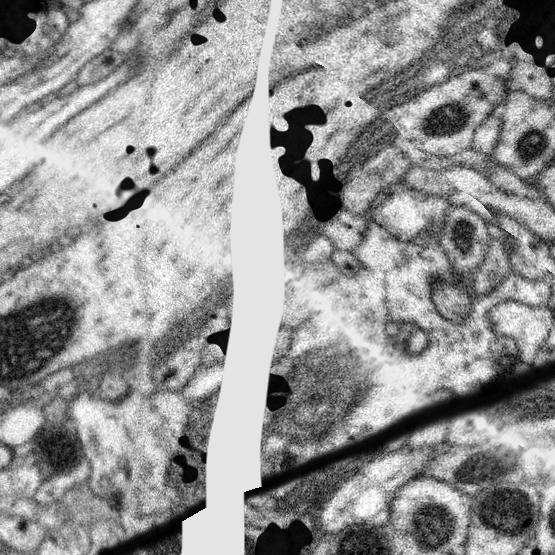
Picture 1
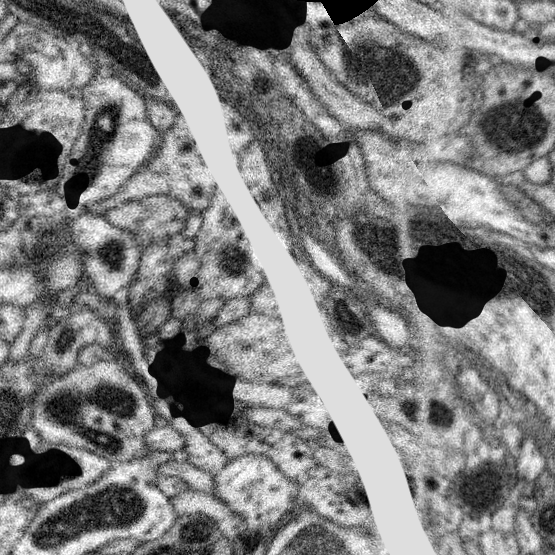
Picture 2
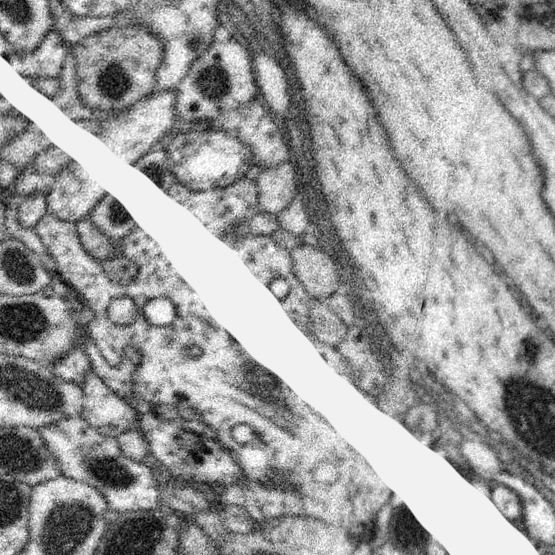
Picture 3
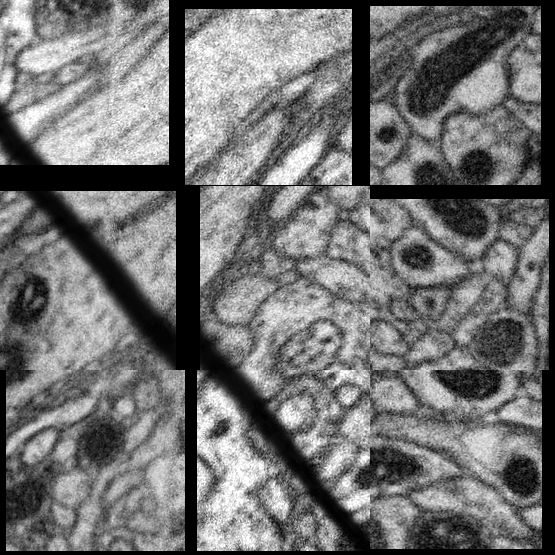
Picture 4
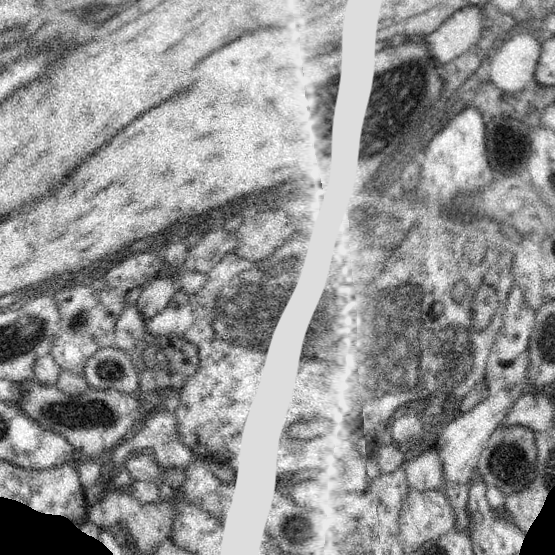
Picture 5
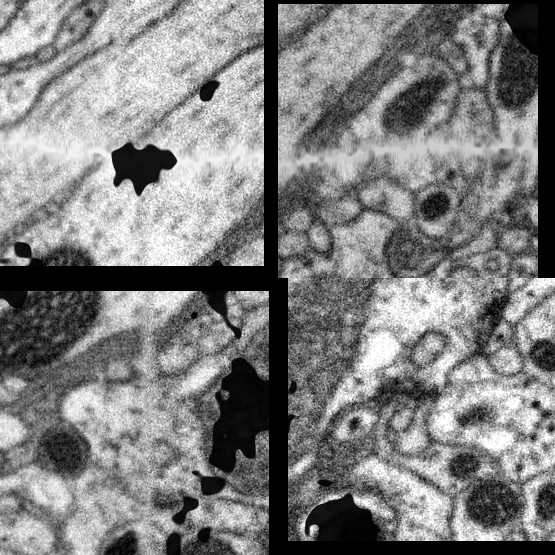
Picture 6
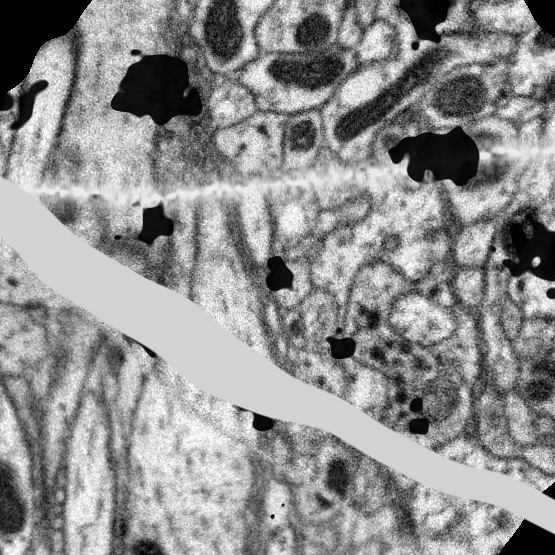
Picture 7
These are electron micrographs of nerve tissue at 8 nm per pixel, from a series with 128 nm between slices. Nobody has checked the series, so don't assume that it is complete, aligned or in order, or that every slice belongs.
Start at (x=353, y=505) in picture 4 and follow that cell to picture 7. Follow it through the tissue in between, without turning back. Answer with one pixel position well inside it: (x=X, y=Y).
(x=541, y=285)

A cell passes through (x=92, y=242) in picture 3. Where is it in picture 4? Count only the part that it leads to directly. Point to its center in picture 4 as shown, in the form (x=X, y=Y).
(x=430, y=305)

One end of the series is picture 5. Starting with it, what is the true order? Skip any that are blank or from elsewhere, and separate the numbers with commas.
5, 6, 1, 3, 4, 7, 2

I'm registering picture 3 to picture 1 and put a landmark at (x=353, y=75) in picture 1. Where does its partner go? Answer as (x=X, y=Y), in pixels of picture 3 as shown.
(x=297, y=55)

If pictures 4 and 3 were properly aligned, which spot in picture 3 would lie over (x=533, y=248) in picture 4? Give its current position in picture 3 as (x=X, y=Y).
(x=16, y=176)

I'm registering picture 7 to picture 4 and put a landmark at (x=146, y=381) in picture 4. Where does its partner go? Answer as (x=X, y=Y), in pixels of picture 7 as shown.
(x=291, y=512)

